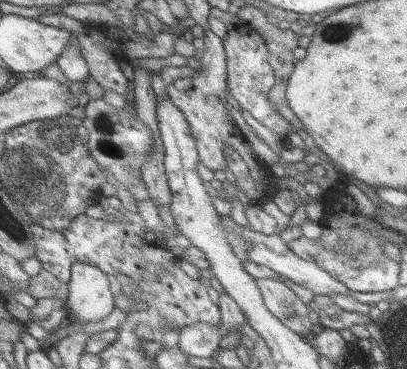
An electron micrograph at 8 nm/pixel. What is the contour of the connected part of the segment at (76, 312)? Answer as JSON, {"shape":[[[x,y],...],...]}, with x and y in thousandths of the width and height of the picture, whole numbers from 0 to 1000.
{"shape":[[[179,713],[165,778],[162,837],[174,848],[165,854],[165,867],[233,875],[283,837],[263,743],[229,715]]]}

